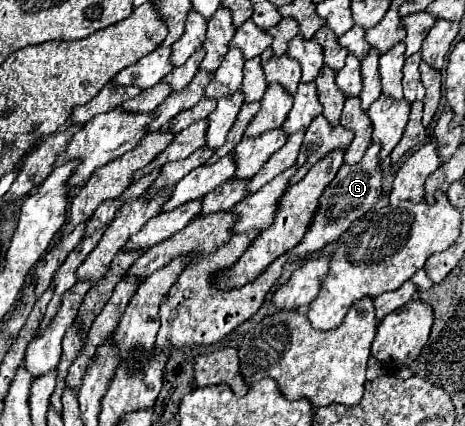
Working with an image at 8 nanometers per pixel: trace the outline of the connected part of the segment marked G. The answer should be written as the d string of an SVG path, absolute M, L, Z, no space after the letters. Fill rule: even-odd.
M371 144L365 152L365 156L361 158L361 162L353 164L353 166L341 166L337 176L333 178L333 182L325 188L321 200L319 200L319 208L317 214L313 216L303 242L297 244L293 250L289 250L289 256L299 256L299 254L307 254L307 252L317 252L323 250L327 244L339 240L341 234L345 234L347 228L351 228L357 220L361 220L379 200L381 194L381 168L377 164L377 154L379 154L381 146L379 144Z

